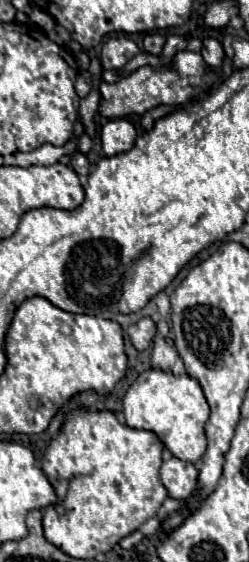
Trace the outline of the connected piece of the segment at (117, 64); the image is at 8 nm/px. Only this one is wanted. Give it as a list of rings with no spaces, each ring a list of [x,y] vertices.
[[[116,36],[104,42],[102,46],[102,64],[106,70],[116,70],[118,74],[122,72],[124,64],[128,60],[132,60],[136,54],[140,52],[140,48],[124,36]]]

